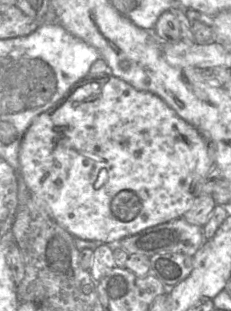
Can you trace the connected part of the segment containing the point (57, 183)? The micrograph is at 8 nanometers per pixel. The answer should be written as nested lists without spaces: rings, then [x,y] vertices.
[[[88,74],[74,84],[65,95],[48,110],[39,114],[25,132],[18,153],[20,174],[28,190],[41,199],[49,213],[74,237],[116,243],[120,239],[141,232],[169,220],[181,218],[198,197],[197,184],[213,168],[211,146],[192,125],[187,123],[162,98],[147,91],[139,91],[112,74]]]

